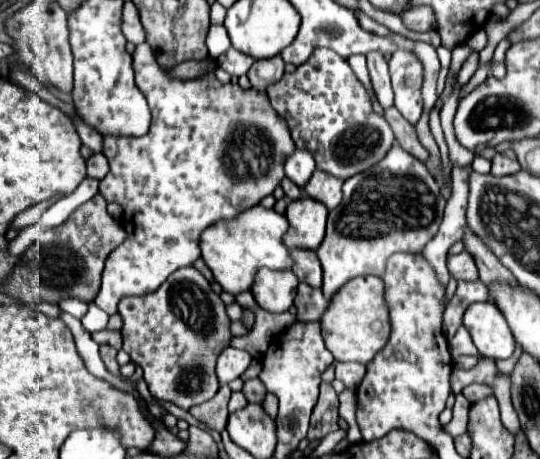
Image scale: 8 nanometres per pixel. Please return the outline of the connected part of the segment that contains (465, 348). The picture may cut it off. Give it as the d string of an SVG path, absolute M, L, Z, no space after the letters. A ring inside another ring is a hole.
M460 326L456 330L456 334L454 334L454 338L450 340L450 352L452 352L452 356L460 356L460 354L478 356L478 350L472 344L472 338L470 338L470 334L468 334L468 330L464 326Z

